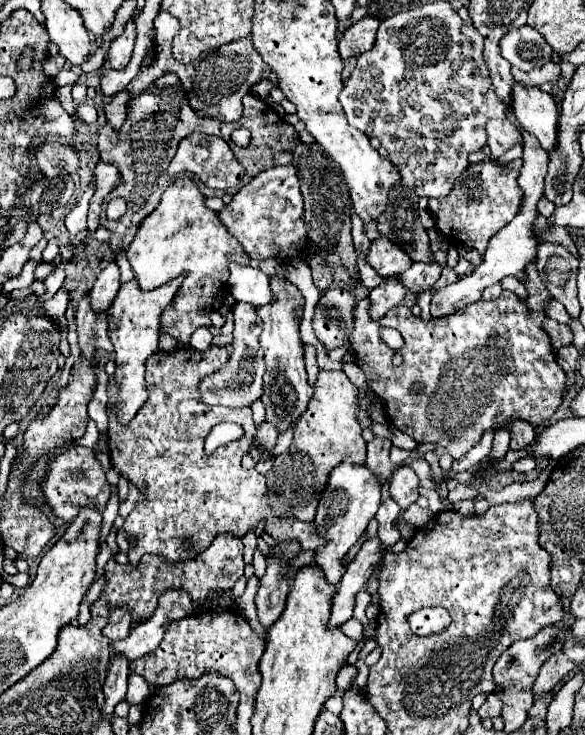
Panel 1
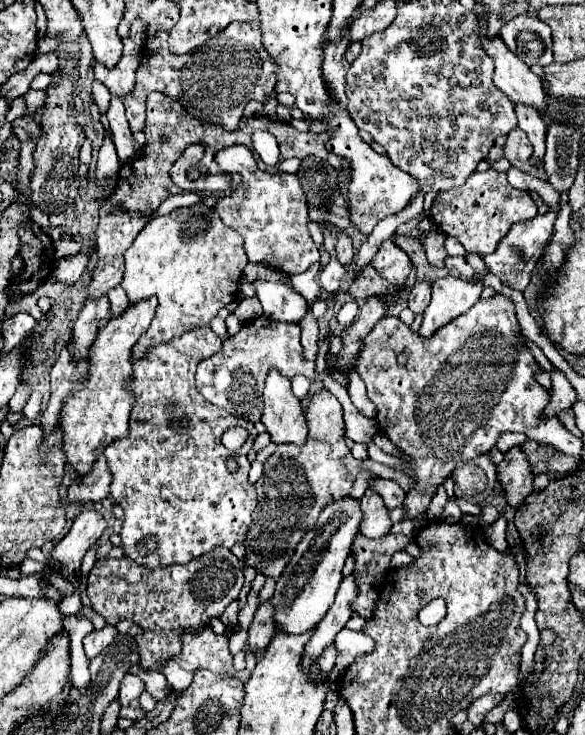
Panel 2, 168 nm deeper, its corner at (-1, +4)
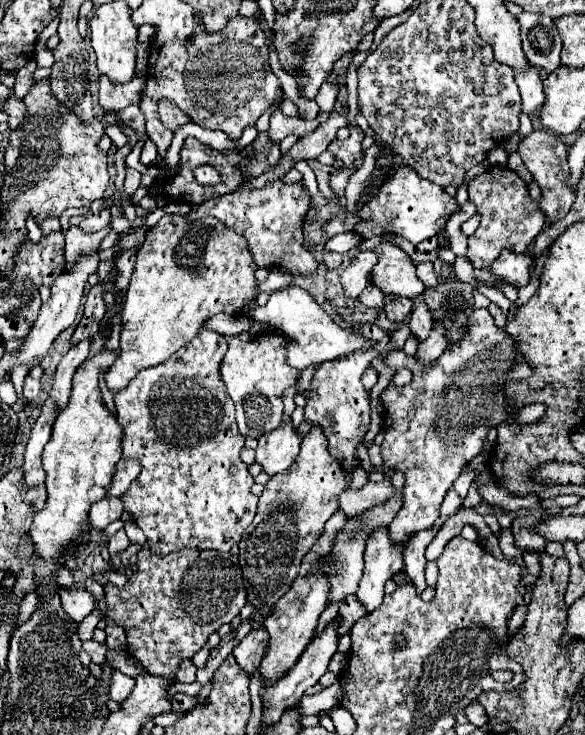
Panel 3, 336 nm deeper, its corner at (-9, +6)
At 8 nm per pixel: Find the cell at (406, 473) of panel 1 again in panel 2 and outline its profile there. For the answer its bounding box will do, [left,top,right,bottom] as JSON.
[373,478,405,508]

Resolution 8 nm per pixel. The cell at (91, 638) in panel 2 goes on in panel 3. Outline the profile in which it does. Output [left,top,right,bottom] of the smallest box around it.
[83,640,107,664]

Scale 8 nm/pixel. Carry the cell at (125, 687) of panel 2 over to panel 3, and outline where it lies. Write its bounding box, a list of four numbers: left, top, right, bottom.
[111,672,135,702]

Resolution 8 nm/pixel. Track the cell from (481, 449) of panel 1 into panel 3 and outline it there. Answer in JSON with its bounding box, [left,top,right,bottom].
[441,490,463,516]

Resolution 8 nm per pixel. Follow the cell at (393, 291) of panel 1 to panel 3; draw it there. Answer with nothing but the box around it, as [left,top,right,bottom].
[305,322,391,470]

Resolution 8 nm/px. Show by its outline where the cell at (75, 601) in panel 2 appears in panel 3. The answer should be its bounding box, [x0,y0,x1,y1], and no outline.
[16,591,43,628]

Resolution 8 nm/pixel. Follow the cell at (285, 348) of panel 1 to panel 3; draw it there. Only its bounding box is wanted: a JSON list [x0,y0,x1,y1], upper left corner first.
[255,418,303,476]

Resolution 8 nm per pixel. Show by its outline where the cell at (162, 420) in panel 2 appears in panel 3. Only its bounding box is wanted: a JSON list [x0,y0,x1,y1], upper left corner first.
[115,328,257,556]

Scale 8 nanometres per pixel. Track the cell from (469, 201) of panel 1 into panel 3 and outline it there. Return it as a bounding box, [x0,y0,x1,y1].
[469,166,545,268]

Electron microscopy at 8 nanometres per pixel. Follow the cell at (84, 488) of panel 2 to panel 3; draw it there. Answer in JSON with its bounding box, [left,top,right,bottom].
[107,460,139,498]

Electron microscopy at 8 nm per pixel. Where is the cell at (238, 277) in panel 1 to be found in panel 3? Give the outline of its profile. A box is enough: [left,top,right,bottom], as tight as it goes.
[249,286,369,370]

